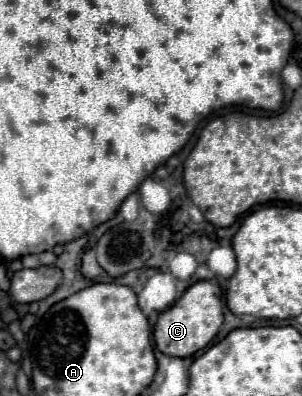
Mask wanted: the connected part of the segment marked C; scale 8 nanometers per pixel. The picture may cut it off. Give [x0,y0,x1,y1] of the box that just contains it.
[153,280,223,358]

